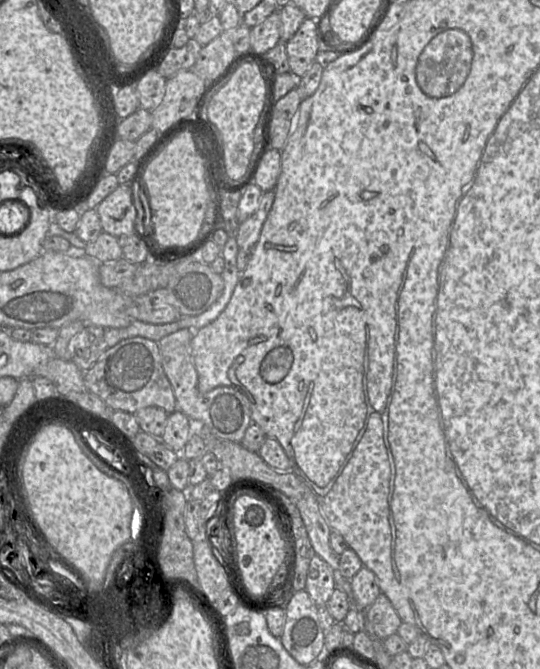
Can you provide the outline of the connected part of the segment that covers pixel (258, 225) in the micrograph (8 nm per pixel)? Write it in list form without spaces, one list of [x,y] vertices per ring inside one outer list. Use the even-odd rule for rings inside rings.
[[[263,192],[255,212],[244,222],[240,223],[235,232],[239,249],[252,250],[257,243],[262,226],[274,202],[275,192]]]

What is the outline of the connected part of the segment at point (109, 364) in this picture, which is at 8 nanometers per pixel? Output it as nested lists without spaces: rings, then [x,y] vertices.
[[[136,336],[121,340],[107,348],[84,372],[87,390],[102,399],[110,410],[131,414],[146,407],[158,407],[167,414],[177,409],[173,388],[164,372],[158,342]]]

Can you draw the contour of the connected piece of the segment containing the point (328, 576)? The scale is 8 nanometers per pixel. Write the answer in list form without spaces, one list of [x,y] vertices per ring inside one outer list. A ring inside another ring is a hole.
[[[315,554],[308,567],[306,592],[317,606],[325,606],[335,588],[336,583],[331,567]]]

